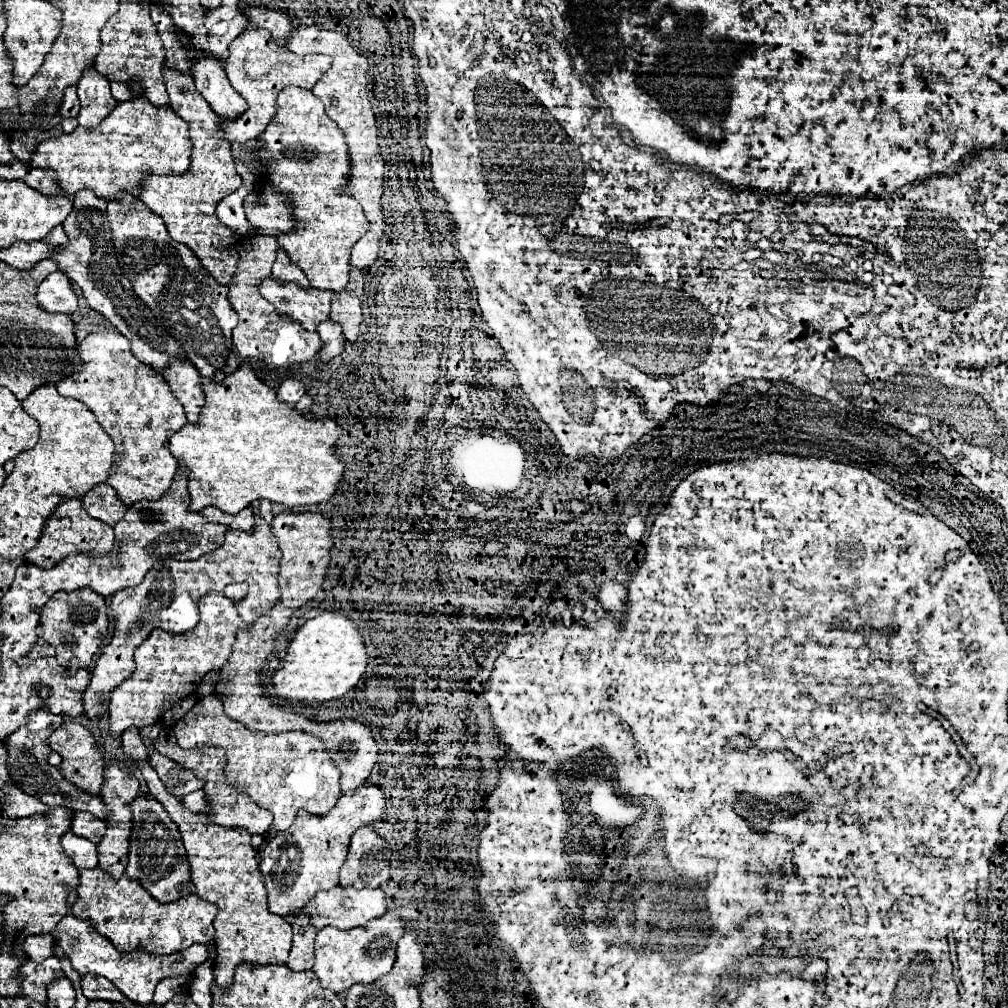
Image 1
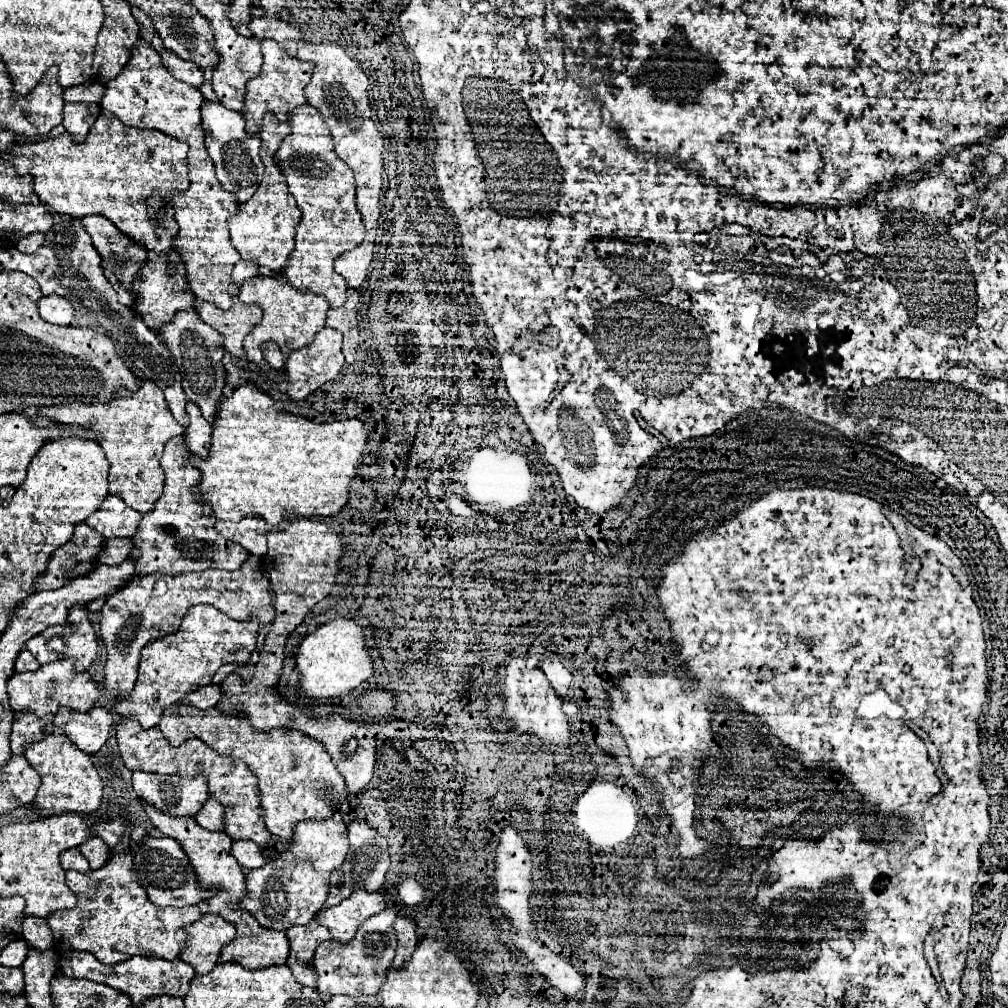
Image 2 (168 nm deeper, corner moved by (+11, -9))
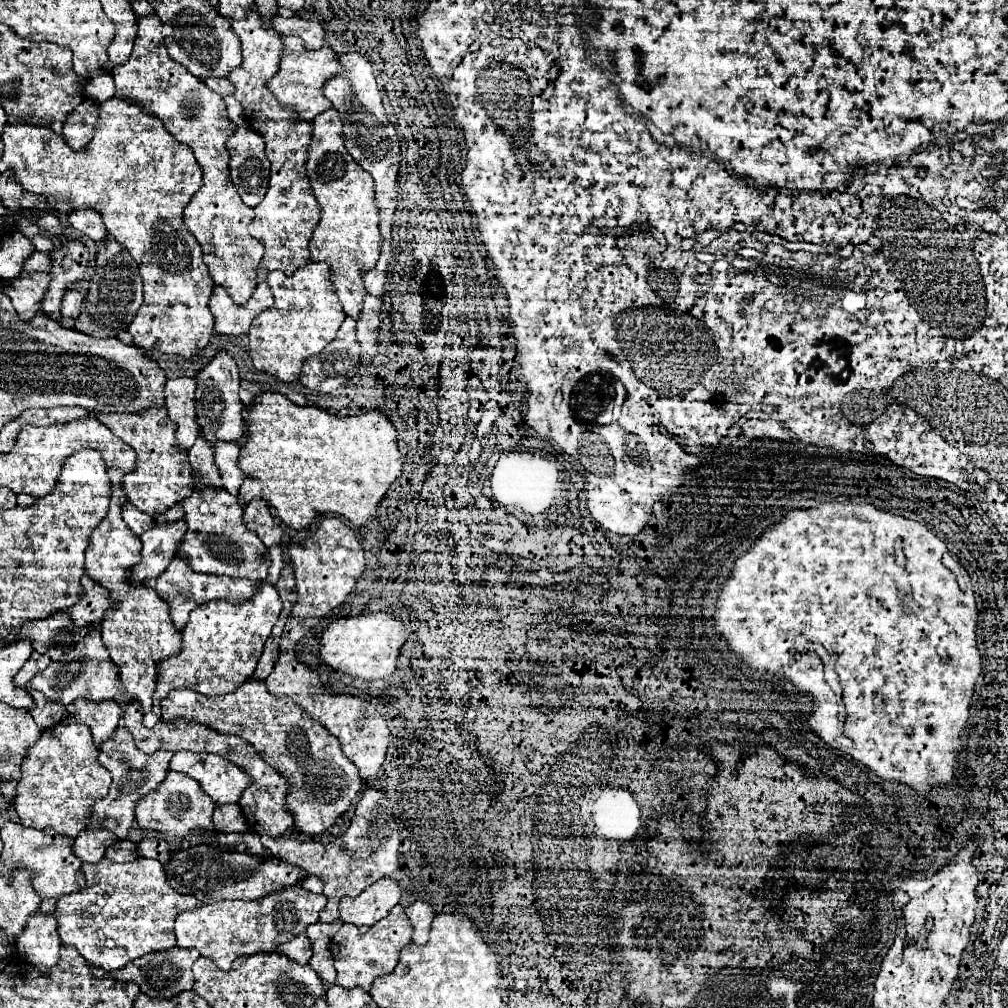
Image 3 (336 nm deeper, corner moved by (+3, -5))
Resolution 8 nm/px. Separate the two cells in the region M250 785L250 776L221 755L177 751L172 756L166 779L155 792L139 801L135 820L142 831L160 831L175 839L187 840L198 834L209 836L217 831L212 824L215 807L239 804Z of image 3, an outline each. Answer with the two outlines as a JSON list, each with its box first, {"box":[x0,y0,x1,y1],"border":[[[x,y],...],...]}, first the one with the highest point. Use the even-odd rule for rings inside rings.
[{"box":[170,751,252,806],"border":[[[193,751],[174,752],[170,762],[170,770],[183,773],[187,777],[192,777],[217,806],[226,804],[239,804],[240,798],[247,787],[252,785],[252,779],[238,765],[228,761],[227,758],[216,754],[201,754]]]},{"box":[135,770,217,840],"border":[[[170,770],[159,788],[139,801],[135,810],[135,820],[142,831],[160,831],[166,836],[187,840],[194,835],[209,836],[217,831],[212,824],[215,807],[216,803],[204,793],[196,780]]]}]

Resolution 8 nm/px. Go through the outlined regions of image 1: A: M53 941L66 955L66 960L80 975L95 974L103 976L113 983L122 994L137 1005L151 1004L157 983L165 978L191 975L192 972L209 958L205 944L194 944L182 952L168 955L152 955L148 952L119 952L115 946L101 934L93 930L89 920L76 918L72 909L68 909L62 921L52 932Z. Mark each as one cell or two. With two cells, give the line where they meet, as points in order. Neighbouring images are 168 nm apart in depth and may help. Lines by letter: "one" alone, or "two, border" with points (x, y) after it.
A: one

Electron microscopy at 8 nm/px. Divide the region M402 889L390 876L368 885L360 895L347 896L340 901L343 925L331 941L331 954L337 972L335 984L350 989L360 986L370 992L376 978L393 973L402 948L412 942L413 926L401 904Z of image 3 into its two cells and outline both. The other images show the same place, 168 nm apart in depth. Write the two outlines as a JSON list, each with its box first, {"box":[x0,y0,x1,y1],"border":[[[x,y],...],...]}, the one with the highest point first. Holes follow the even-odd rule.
[{"box":[340,876,402,932],"border":[[[390,876],[368,885],[360,895],[347,896],[340,901],[340,920],[354,924],[366,932],[371,925],[389,915],[392,907],[401,902],[402,889]]]},{"box":[331,902,413,992],"border":[[[401,902],[392,907],[389,915],[371,925],[366,932],[351,923],[343,923],[331,941],[331,954],[337,972],[335,984],[350,989],[360,986],[370,992],[370,986],[376,978],[393,973],[398,965],[402,948],[412,942],[413,926],[406,916],[405,906]]]}]

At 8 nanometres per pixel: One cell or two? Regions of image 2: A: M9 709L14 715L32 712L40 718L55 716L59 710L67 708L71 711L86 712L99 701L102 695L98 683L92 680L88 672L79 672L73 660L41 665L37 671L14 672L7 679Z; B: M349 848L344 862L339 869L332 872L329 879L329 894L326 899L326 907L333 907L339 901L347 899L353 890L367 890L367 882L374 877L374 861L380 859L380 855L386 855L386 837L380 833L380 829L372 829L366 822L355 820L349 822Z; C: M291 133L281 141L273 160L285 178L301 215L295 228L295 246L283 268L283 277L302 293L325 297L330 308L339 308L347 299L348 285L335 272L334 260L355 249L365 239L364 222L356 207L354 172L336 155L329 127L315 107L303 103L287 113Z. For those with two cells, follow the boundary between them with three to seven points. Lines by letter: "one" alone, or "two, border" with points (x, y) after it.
A: one
B: one
C: one

